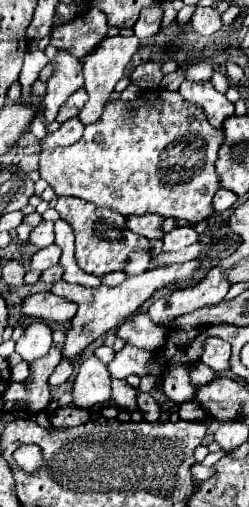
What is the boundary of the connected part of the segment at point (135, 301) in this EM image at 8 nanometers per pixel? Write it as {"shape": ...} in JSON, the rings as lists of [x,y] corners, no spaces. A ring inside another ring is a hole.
{"shape":[[[190,260],[184,264],[172,264],[172,266],[160,266],[156,270],[144,272],[140,276],[128,276],[122,284],[118,286],[98,286],[98,288],[88,288],[88,286],[80,286],[80,284],[70,284],[66,280],[58,280],[52,286],[52,292],[56,296],[62,296],[66,300],[72,300],[78,304],[78,312],[76,316],[70,320],[70,328],[64,340],[64,348],[62,348],[62,356],[68,360],[78,360],[84,350],[102,334],[106,334],[108,330],[116,328],[120,322],[124,322],[128,316],[132,316],[158,288],[166,286],[166,284],[176,284],[176,282],[190,282],[194,278],[194,274],[198,272],[200,262],[198,260]]]}

